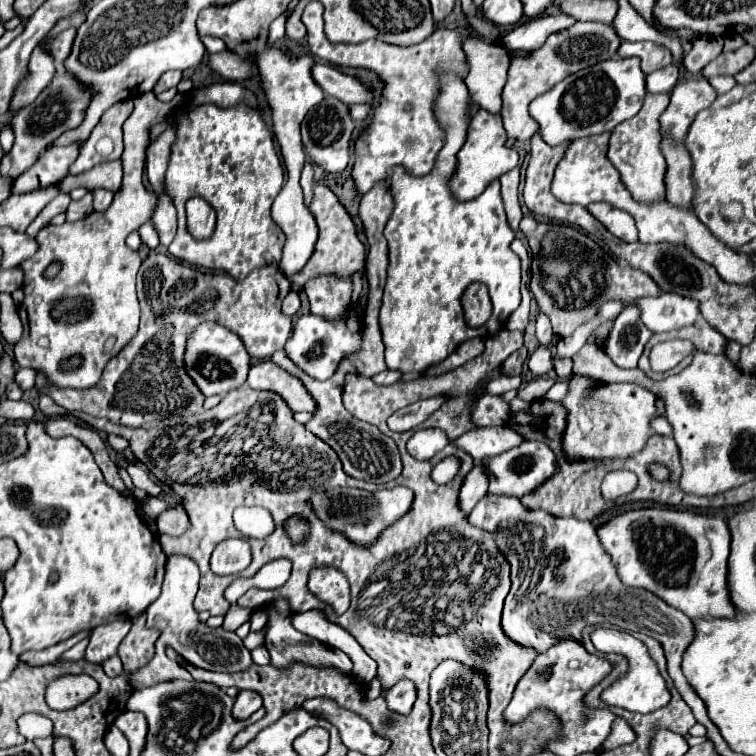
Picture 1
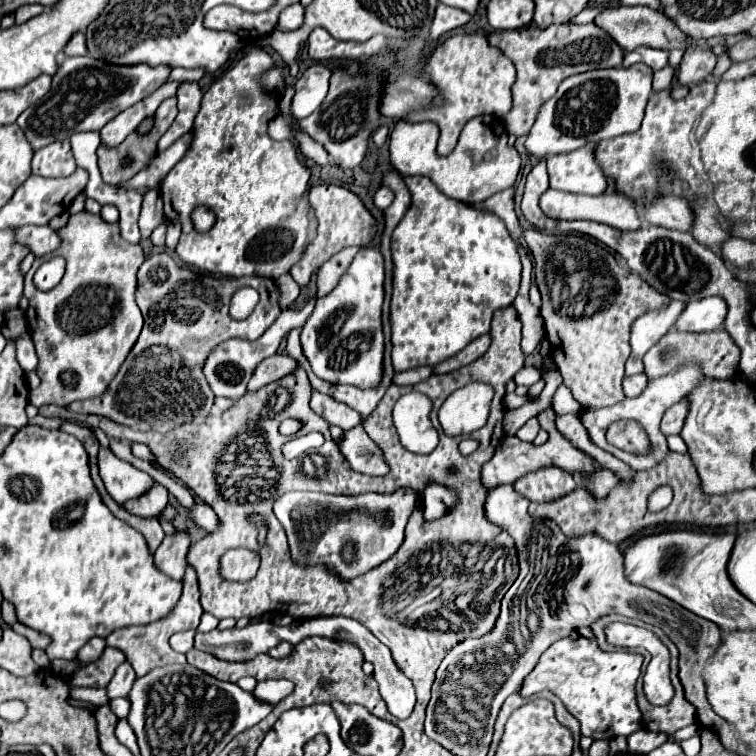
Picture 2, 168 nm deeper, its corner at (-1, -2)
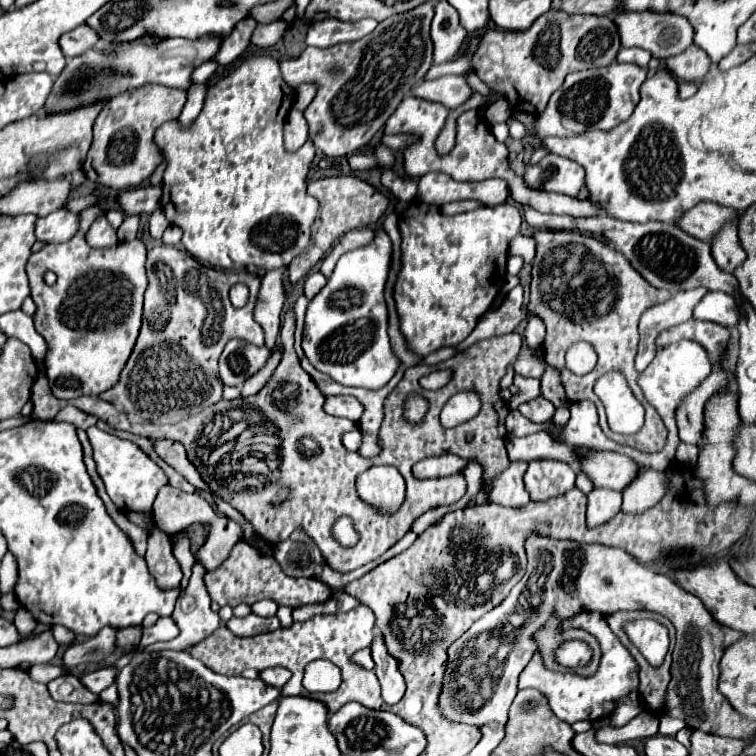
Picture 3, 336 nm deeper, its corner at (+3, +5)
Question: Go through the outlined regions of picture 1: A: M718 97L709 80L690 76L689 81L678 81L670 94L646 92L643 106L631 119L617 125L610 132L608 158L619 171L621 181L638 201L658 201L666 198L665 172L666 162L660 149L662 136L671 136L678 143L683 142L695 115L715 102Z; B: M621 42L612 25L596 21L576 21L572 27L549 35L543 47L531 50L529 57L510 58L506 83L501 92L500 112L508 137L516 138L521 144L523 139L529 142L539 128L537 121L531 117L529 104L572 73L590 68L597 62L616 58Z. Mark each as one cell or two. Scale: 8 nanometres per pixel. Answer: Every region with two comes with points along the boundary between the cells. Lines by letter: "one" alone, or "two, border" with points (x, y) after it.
A: two, border (670, 94), (668, 104), (658, 118), (659, 132), (662, 135)
B: one

